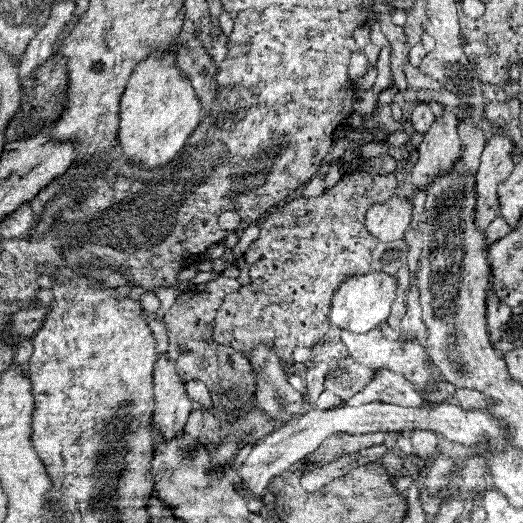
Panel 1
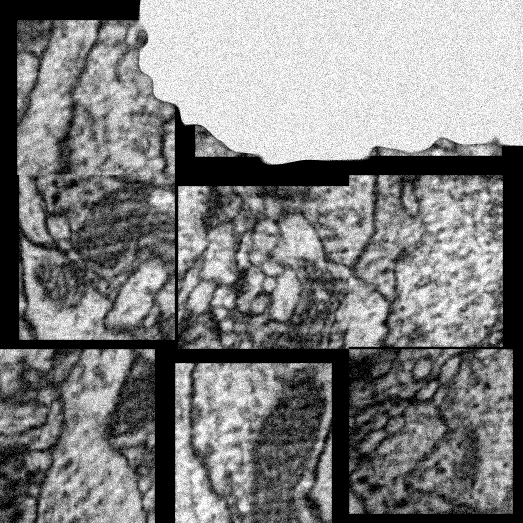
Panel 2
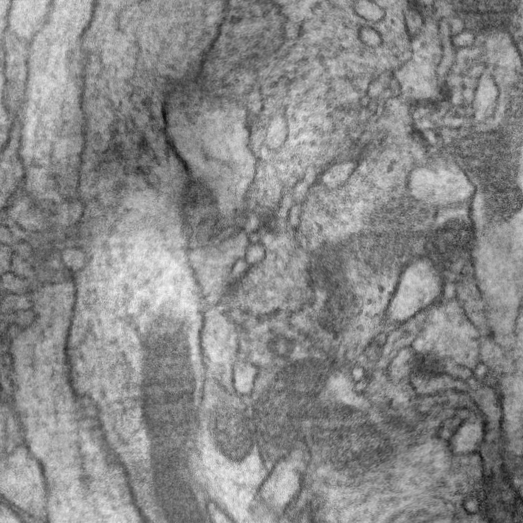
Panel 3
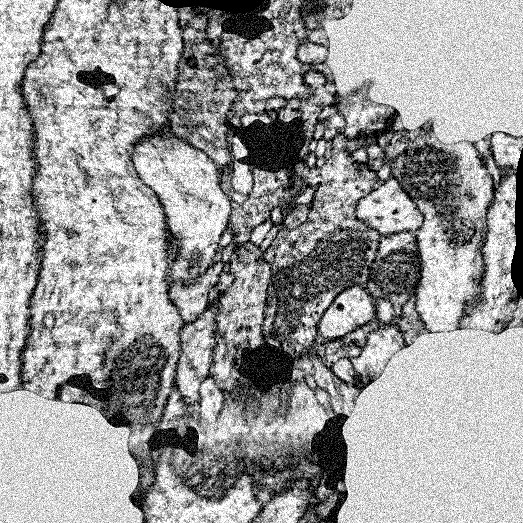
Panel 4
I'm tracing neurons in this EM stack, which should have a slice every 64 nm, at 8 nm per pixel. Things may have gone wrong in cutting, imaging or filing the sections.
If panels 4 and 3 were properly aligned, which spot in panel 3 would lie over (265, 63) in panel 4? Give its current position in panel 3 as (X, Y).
(321, 8)

